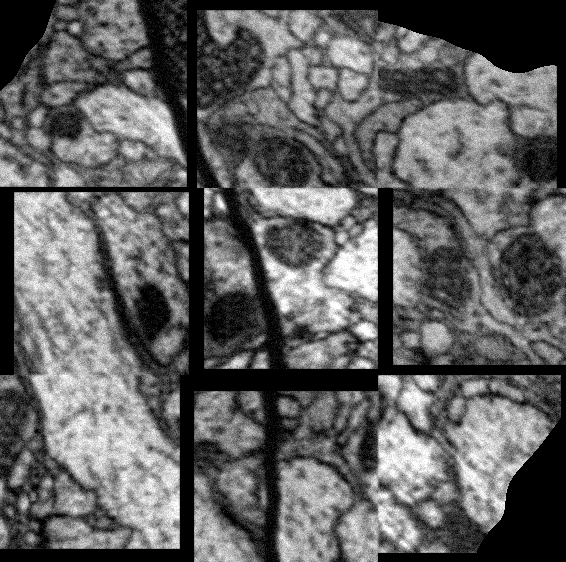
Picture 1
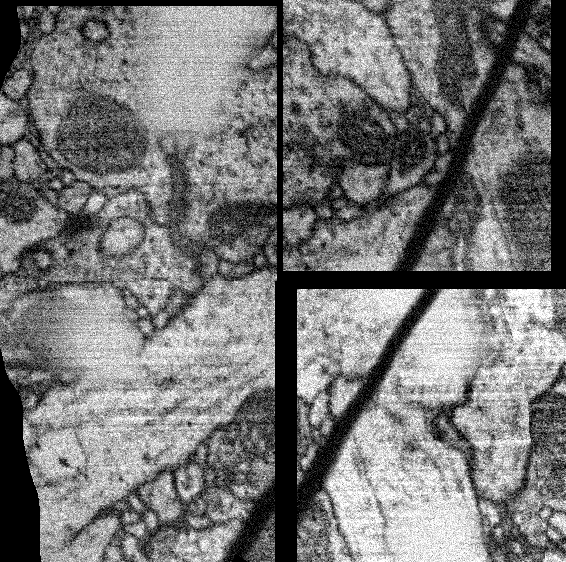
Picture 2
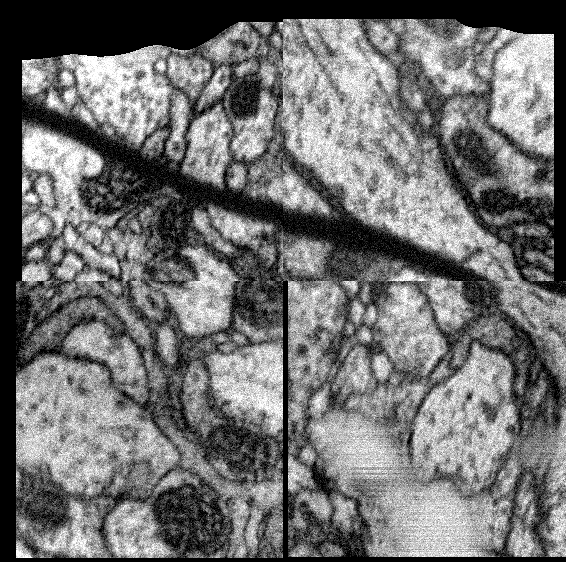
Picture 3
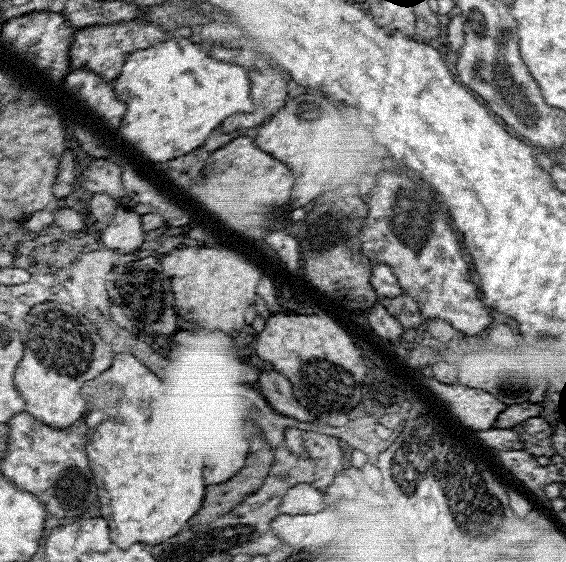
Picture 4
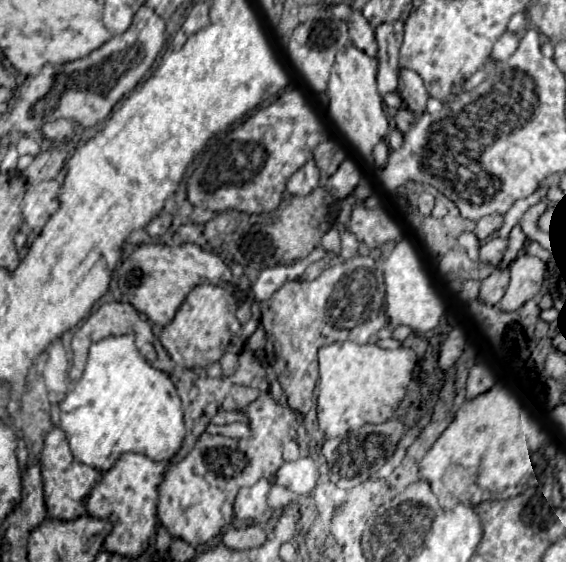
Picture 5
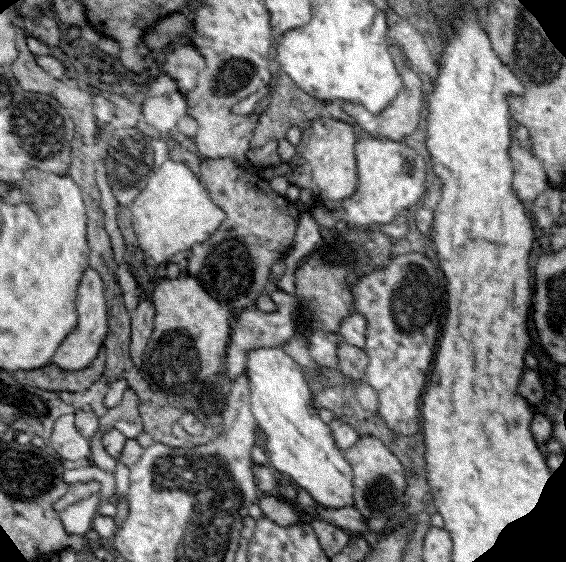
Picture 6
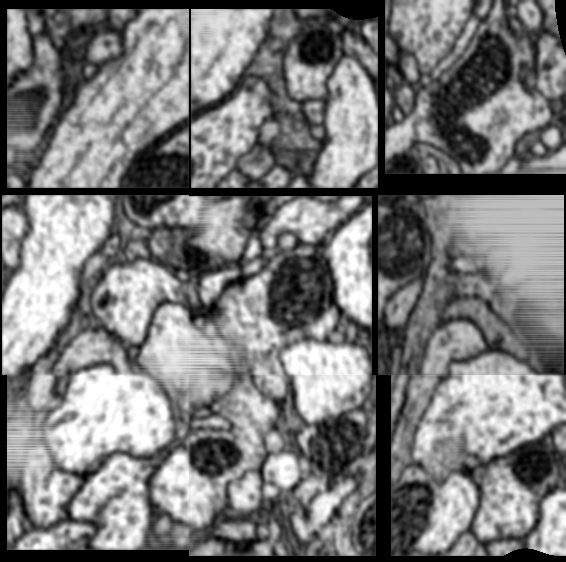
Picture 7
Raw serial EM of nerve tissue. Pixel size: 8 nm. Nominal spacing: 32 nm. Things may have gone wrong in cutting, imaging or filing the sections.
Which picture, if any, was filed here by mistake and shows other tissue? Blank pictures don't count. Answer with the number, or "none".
2

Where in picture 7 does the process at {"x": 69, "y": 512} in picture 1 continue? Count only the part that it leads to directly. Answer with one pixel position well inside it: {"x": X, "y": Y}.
{"x": 12, "y": 226}

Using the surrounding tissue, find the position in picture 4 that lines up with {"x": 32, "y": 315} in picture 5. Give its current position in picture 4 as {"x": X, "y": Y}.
{"x": 281, "y": 9}

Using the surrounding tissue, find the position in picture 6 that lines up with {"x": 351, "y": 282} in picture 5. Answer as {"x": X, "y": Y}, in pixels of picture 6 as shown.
{"x": 240, "y": 281}

